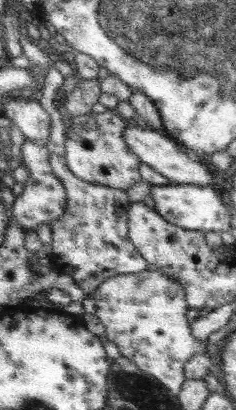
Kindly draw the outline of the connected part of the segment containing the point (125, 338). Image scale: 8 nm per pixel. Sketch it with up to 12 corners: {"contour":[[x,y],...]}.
{"contour":[[153,266],[92,297],[122,355],[180,394],[208,349],[186,288]]}

